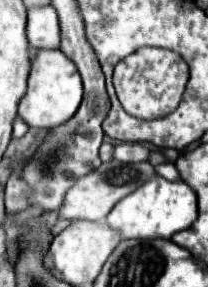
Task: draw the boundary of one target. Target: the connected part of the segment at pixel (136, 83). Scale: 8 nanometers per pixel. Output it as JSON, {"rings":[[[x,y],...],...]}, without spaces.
{"rings":[[[141,48],[141,50],[129,54],[127,58],[123,58],[115,66],[113,86],[117,90],[117,98],[119,98],[121,106],[131,116],[137,116],[143,120],[153,120],[153,118],[167,116],[169,112],[173,112],[179,106],[183,90],[187,86],[187,78],[189,78],[187,62],[173,50]]]}

